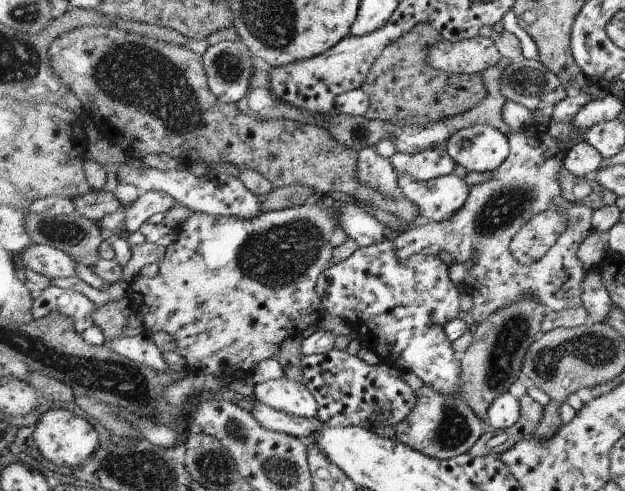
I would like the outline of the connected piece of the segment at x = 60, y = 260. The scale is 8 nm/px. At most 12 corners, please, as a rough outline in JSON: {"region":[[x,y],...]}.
{"region":[[32,244],[18,260],[52,280],[78,276],[78,261]]}

